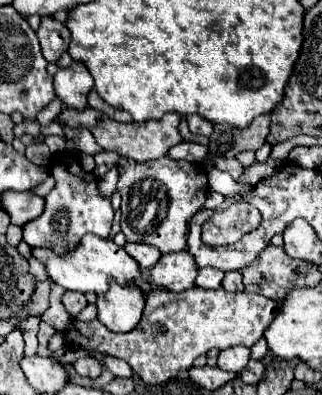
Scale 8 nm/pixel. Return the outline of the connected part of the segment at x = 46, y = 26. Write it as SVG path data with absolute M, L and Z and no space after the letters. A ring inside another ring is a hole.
M45 16L45 18L41 18L37 36L39 36L39 44L41 44L41 50L43 50L43 56L45 56L45 58L53 58L53 60L47 60L47 62L57 62L55 58L59 58L59 54L53 54L53 52L51 52L51 48L49 48L49 40L47 40L47 36L49 36L51 30L57 30L57 32L63 34L63 36L69 34L69 32L67 32L65 24L63 24L63 22L57 22L53 16Z

